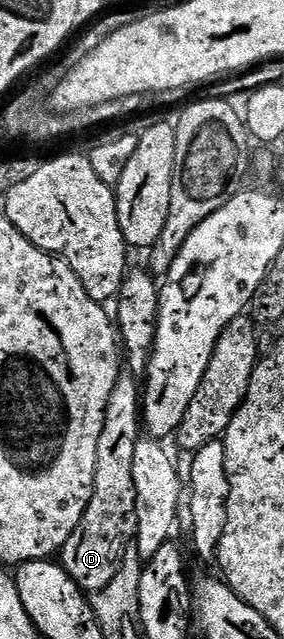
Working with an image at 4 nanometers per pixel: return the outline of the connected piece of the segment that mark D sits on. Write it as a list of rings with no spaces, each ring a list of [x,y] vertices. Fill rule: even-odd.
[[[123,373],[109,395],[105,425],[101,425],[101,437],[97,441],[93,497],[61,552],[61,565],[84,592],[101,592],[105,585],[109,585],[109,581],[113,581],[123,561],[125,549],[135,538],[137,493],[133,489],[133,449],[137,449],[140,438],[141,383],[136,376]]]

